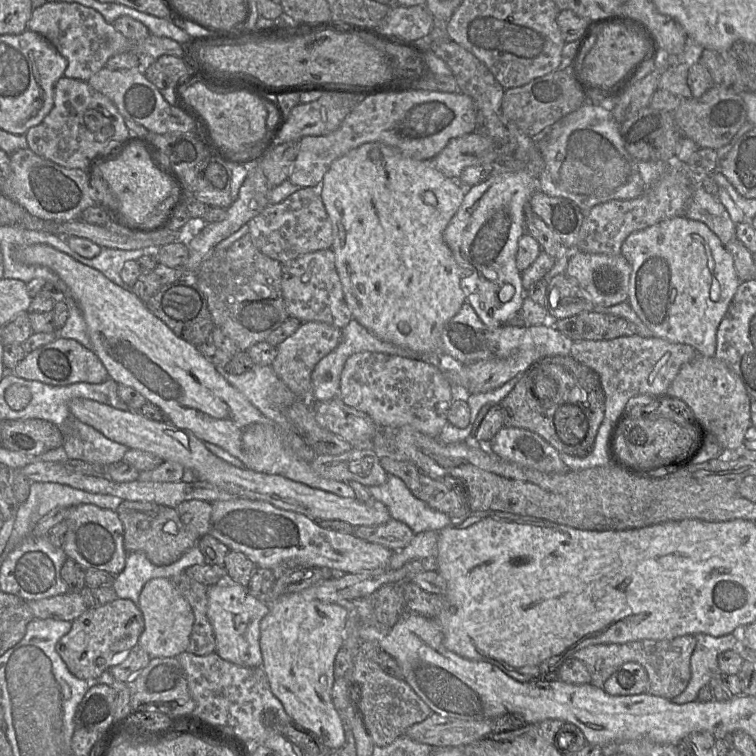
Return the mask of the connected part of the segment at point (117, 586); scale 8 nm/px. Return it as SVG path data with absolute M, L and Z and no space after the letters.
M197 545L167 566L154 565L142 552L130 552L126 555L123 571L115 576L112 587L119 599L130 599L139 607L140 593L149 580L171 579L191 566L202 564L205 564L205 558Z

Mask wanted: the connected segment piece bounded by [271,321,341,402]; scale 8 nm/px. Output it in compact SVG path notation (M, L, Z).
M305 322L288 338L280 343L271 367L276 376L298 398L313 402L311 374L316 364L340 343L341 329L324 322Z

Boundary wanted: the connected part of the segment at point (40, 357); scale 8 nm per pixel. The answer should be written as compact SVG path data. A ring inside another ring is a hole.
M57 337L54 341L26 354L15 368L4 367L4 375L8 374L52 386L67 386L79 382L100 384L109 378L105 366L93 351L88 350L74 339L62 337Z

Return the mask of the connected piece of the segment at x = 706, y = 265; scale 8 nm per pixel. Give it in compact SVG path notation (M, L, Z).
M678 216L630 234L622 245L622 254L632 266L628 303L641 321L652 331L653 336L665 339L671 343L688 344L698 351L698 355L714 357L716 355L718 327L742 282L734 267L732 255L727 251L719 237L706 224L686 216Z

